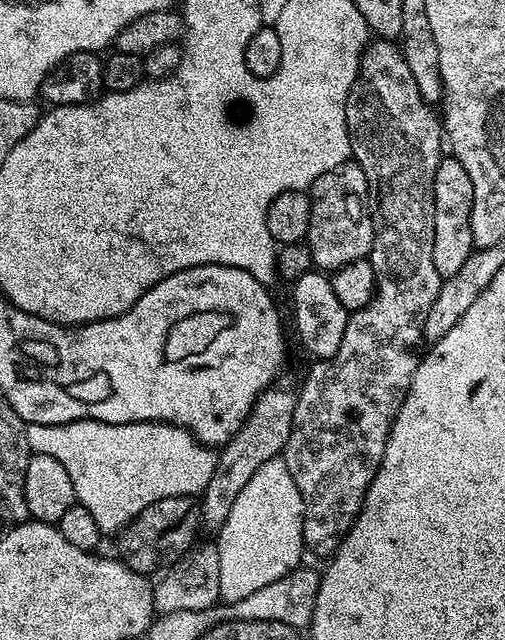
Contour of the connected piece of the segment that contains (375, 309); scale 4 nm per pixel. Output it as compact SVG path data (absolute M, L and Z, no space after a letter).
M371 40L363 51L358 78L346 100L346 126L350 152L368 179L376 210L374 246L368 254L370 266L374 268L374 298L365 309L350 313L340 351L329 358L326 377L310 377L302 390L297 390L292 431L280 454L303 497L305 548L310 553L319 553L323 559L333 554L352 527L368 487L378 474L390 428L418 369L420 357L414 354L413 345L420 341L420 318L432 307L444 280L436 271L436 263L432 263L434 180L436 167L444 156L444 125L439 114L420 95L420 87L412 79L401 48L393 40Z

